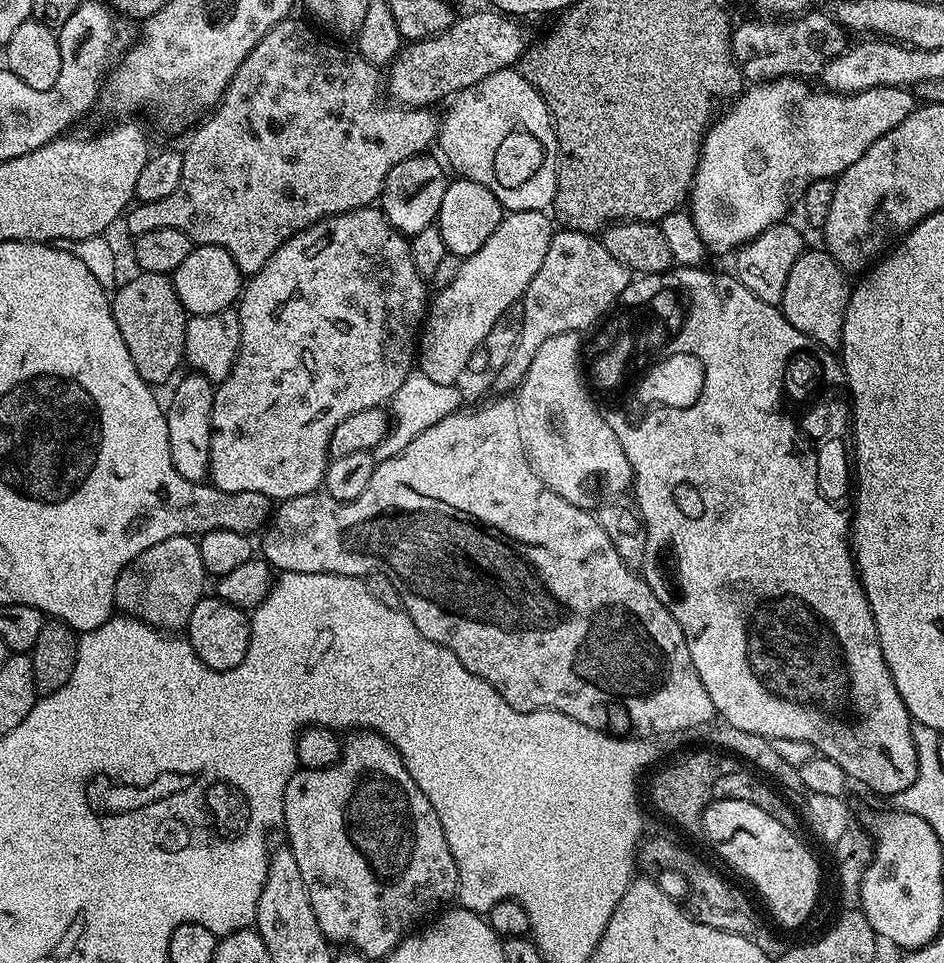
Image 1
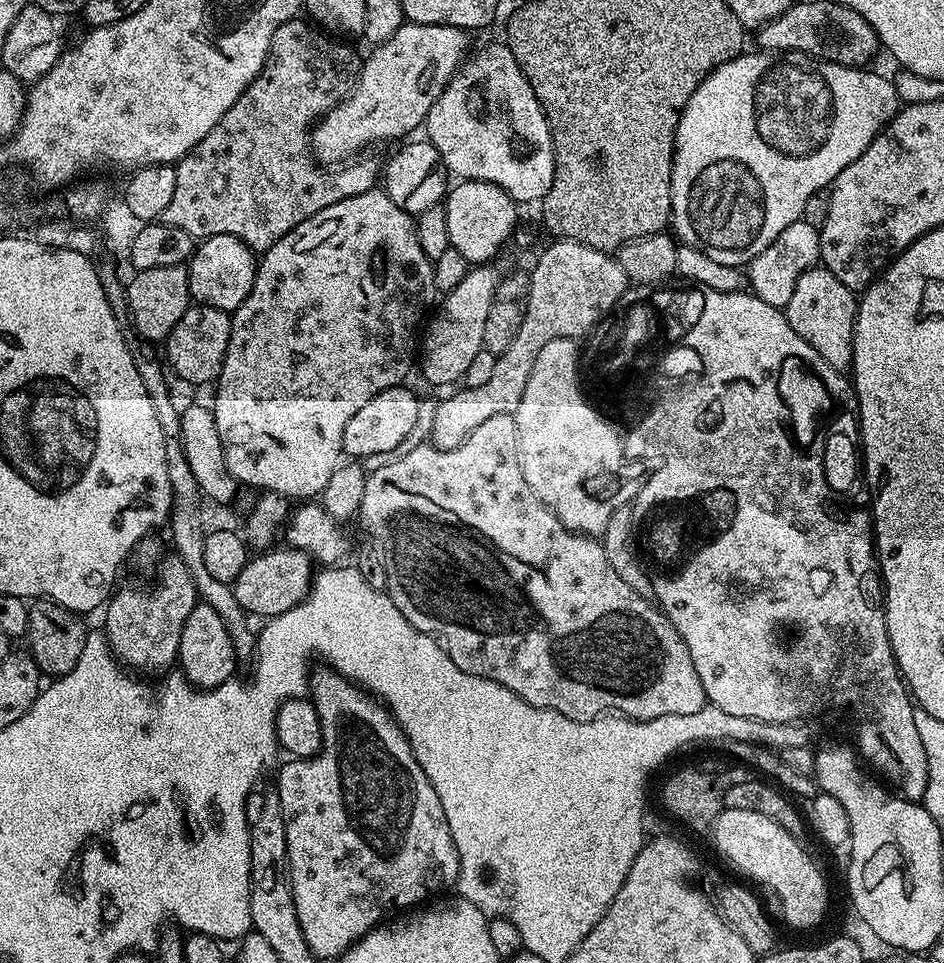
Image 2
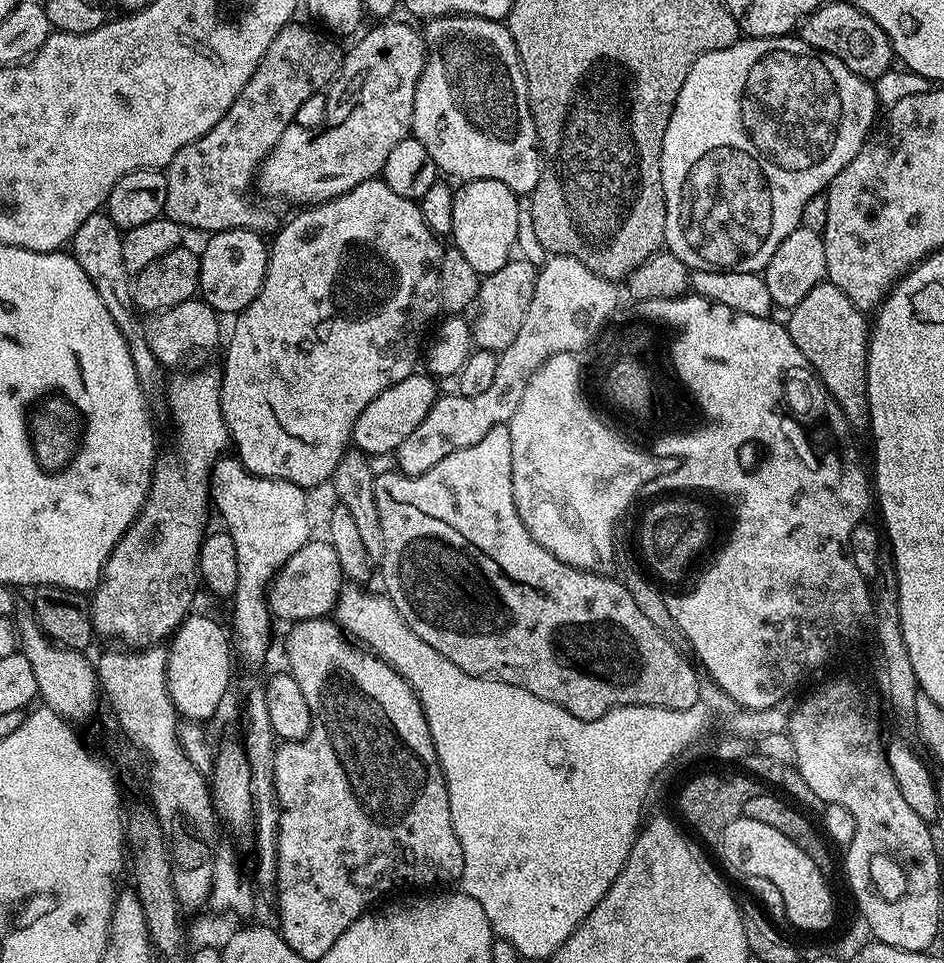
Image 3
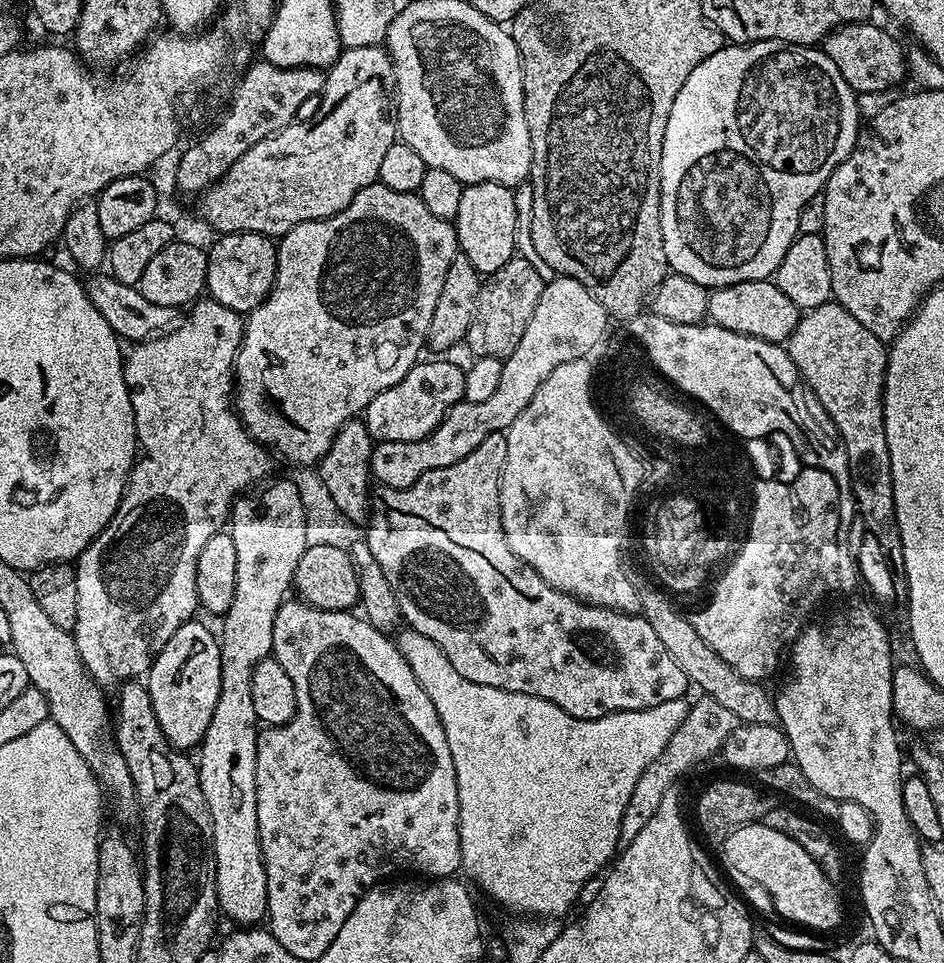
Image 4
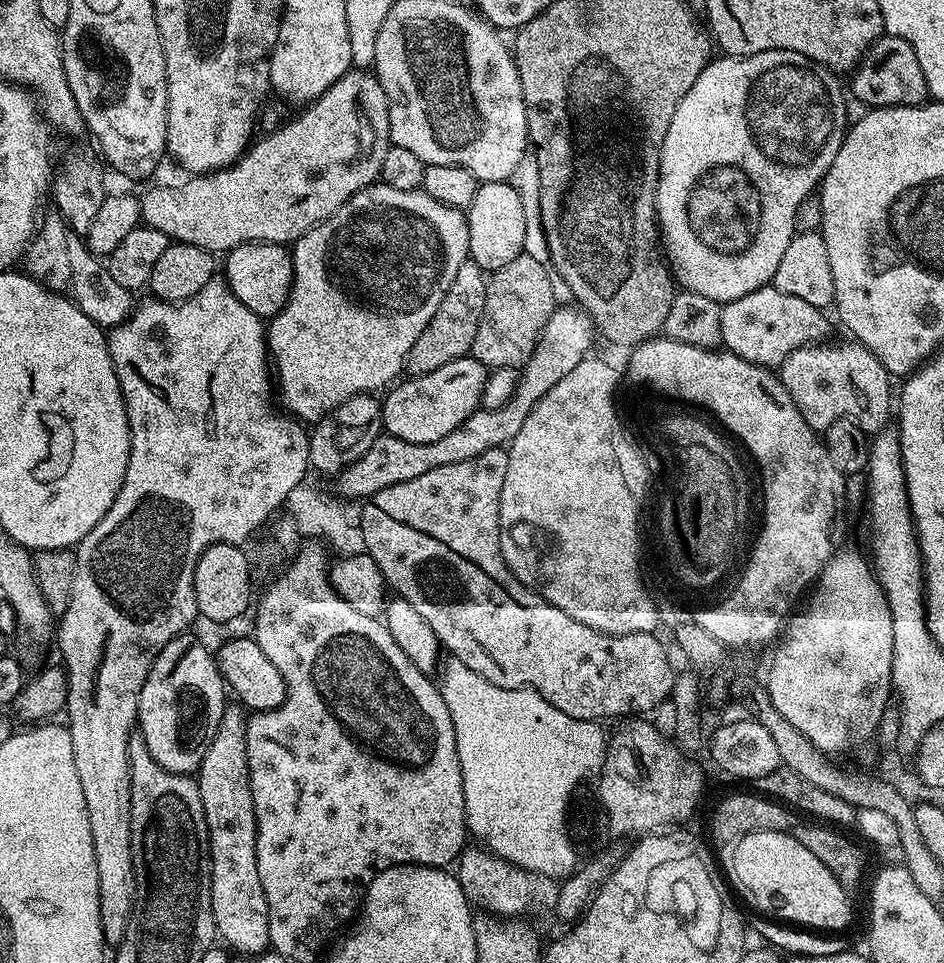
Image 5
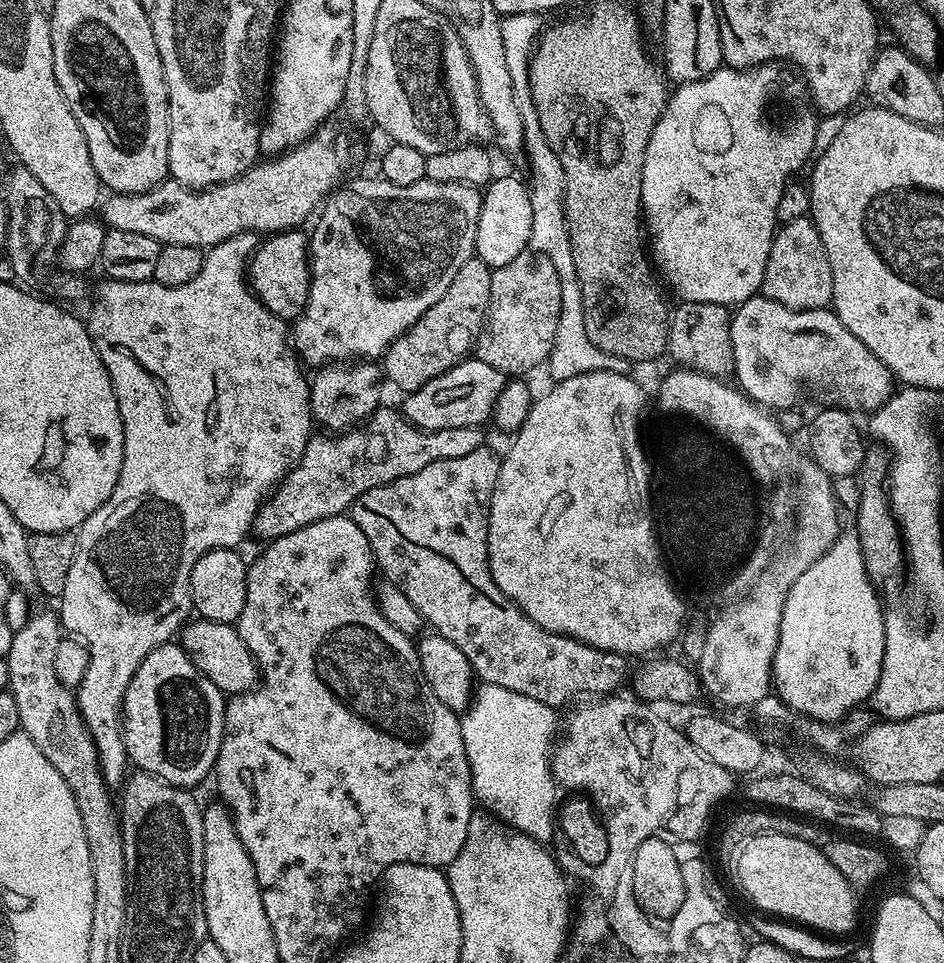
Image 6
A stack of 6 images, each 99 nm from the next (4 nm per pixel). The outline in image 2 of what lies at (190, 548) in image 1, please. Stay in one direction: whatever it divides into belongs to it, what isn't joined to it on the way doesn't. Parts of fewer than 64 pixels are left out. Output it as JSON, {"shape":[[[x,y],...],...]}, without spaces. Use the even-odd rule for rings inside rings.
{"shape":[[[179,558],[171,559],[159,561],[156,584],[149,589],[140,584],[117,587],[103,609],[102,631],[108,639],[108,649],[125,669],[156,672],[159,668],[171,669],[177,663],[182,626],[186,626],[186,618],[190,618],[190,610],[194,610],[198,597],[190,570],[186,570]]]}

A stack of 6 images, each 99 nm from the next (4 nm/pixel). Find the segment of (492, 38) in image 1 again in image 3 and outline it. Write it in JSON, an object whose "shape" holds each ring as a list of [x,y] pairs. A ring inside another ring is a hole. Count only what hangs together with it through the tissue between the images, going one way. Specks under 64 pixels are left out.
{"shape":[[[392,22],[377,23],[380,24],[377,28],[370,29],[368,33],[365,31],[355,41],[357,44],[352,49],[347,49],[340,72],[327,89],[328,101],[324,104],[324,117],[321,118],[320,125],[317,128],[293,126],[286,129],[260,167],[254,181],[257,189],[261,188],[272,198],[296,202],[300,204],[298,206],[322,204],[348,193],[364,181],[375,179],[386,166],[390,150],[394,150],[398,142],[409,139],[414,112],[414,90],[424,69],[426,49],[423,35],[417,29],[415,32],[408,24],[388,23]]]}

